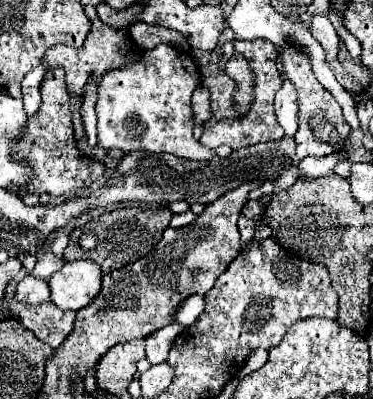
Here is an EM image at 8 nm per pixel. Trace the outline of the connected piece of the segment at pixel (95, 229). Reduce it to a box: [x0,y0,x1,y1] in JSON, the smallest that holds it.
[65,207,173,273]

